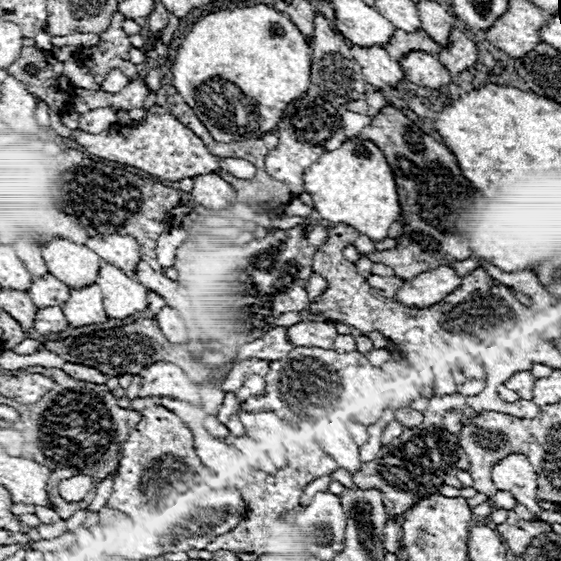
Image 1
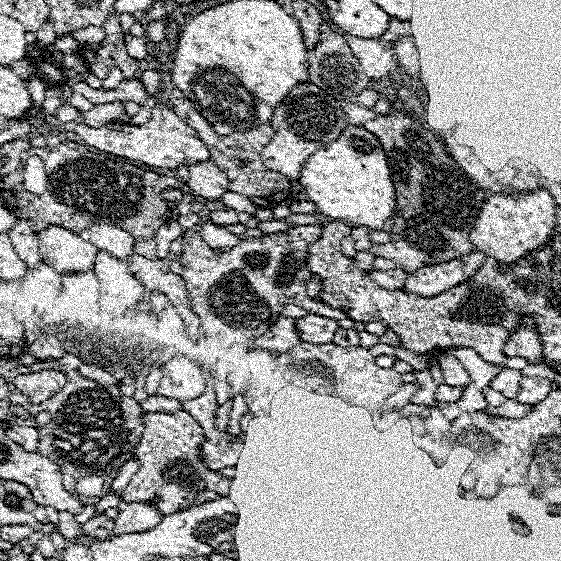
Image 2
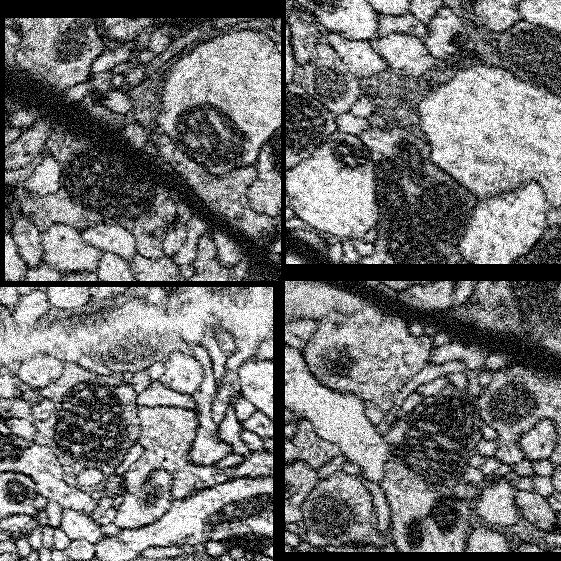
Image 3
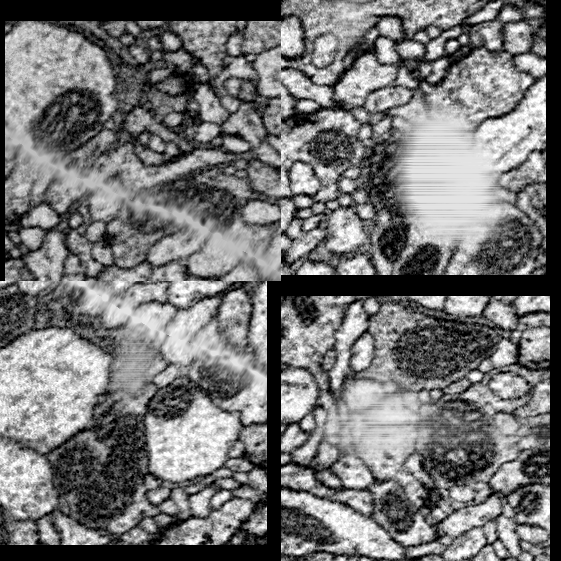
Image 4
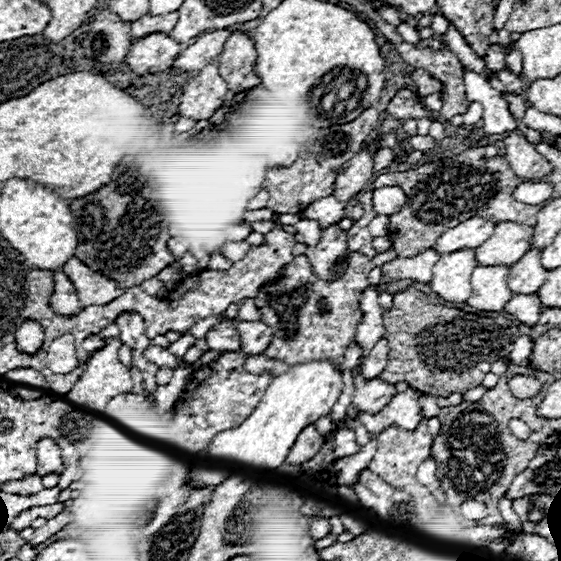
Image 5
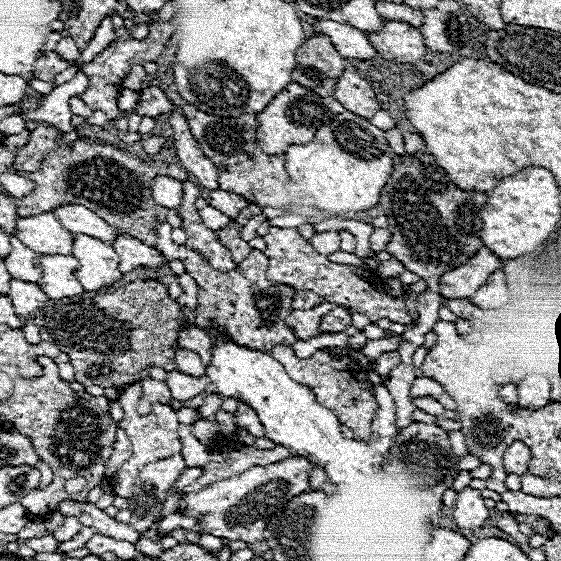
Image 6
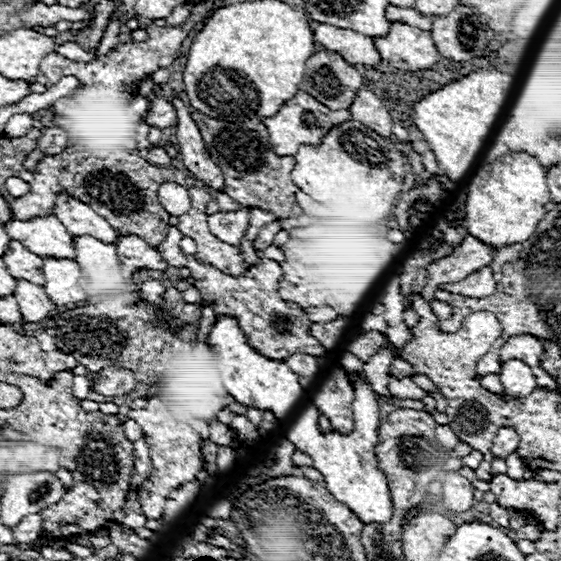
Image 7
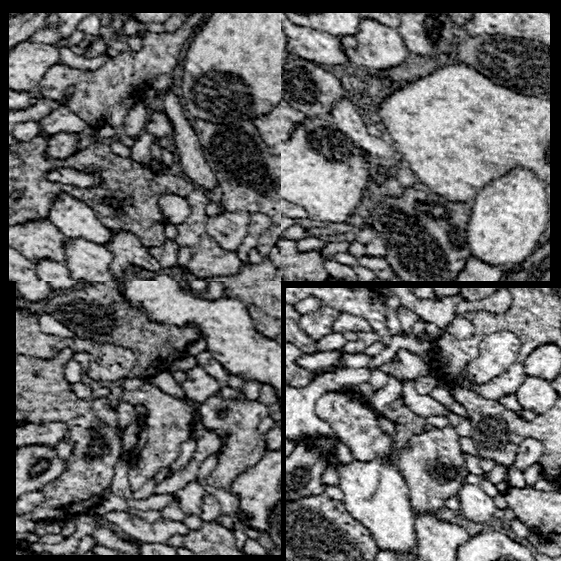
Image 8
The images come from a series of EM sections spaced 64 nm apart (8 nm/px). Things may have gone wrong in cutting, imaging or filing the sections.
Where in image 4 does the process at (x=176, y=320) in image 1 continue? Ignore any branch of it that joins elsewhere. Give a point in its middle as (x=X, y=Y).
(x=361, y=357)

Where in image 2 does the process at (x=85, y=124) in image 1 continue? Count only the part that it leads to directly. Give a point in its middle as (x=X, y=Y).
(x=101, y=115)

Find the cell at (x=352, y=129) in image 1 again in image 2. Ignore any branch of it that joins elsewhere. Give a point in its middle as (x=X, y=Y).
(x=357, y=116)

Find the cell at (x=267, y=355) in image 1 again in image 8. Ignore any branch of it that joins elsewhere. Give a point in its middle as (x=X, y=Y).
(x=316, y=325)

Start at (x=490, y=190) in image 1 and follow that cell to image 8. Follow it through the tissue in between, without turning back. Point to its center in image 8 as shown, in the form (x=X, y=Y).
(x=458, y=131)

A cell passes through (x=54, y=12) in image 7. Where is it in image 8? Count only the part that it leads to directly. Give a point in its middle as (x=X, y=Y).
(x=92, y=26)

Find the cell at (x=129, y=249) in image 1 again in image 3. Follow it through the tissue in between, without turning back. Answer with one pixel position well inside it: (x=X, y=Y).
(x=109, y=238)

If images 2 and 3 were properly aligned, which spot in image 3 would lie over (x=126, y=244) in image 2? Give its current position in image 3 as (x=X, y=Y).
(x=135, y=249)

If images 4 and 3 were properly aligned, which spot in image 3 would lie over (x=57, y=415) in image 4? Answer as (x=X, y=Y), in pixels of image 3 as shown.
(x=466, y=156)

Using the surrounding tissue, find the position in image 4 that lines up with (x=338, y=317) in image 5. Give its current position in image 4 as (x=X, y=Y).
(x=321, y=320)

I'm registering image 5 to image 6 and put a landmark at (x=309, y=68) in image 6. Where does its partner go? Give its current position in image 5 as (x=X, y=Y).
(x=249, y=74)

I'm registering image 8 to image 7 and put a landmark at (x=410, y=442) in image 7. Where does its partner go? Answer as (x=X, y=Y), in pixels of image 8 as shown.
(x=430, y=460)

